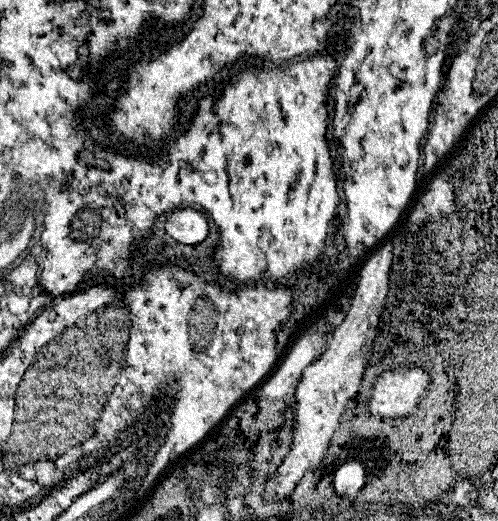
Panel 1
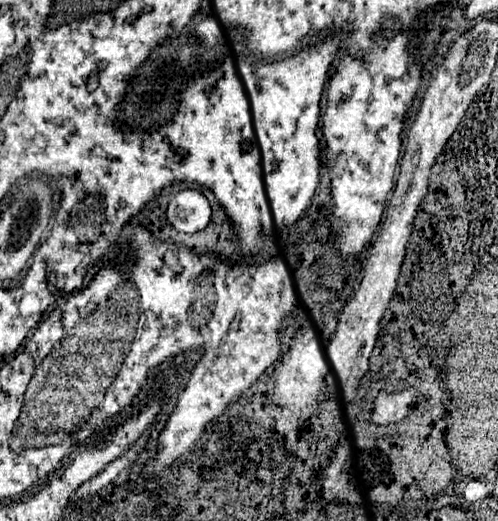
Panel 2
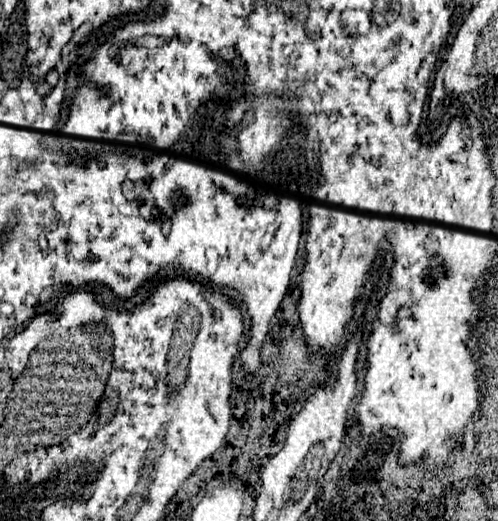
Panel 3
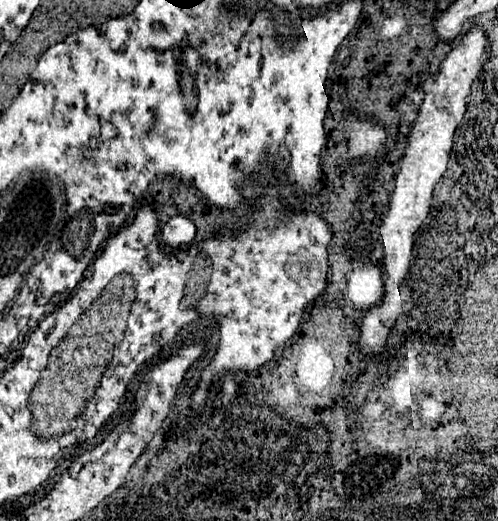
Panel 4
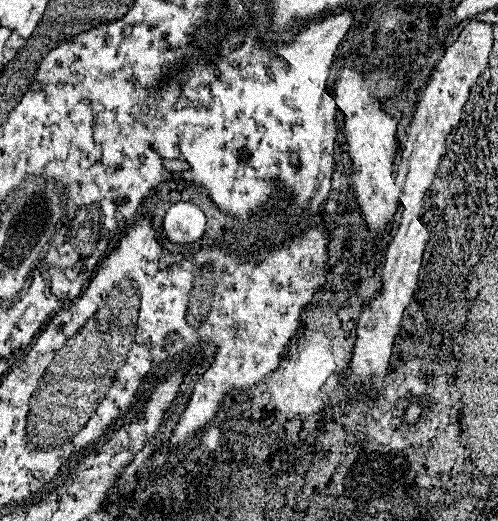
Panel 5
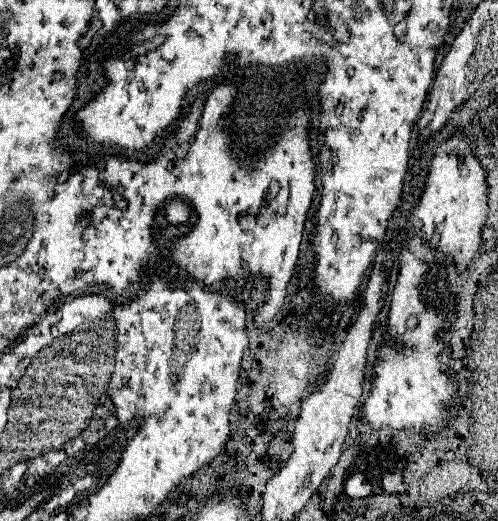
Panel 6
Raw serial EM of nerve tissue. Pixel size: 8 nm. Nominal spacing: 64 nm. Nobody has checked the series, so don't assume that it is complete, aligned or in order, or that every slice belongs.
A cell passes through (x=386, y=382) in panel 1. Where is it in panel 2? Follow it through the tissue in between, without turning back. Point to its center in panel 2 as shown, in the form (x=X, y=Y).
(x=389, y=409)

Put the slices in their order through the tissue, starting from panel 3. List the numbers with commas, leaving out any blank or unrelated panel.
3, 6, 1, 2, 5, 4

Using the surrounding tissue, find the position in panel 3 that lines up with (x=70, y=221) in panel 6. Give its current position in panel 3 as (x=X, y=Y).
(x=72, y=211)

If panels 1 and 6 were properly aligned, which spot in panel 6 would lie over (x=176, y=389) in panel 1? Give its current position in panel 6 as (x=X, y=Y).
(x=164, y=383)

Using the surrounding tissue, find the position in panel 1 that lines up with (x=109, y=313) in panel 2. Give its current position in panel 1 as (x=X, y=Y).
(x=103, y=315)

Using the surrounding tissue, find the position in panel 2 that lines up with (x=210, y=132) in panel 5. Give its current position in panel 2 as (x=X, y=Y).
(x=216, y=121)

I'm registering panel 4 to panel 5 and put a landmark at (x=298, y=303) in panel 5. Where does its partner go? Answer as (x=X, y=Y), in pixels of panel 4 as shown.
(x=293, y=300)

